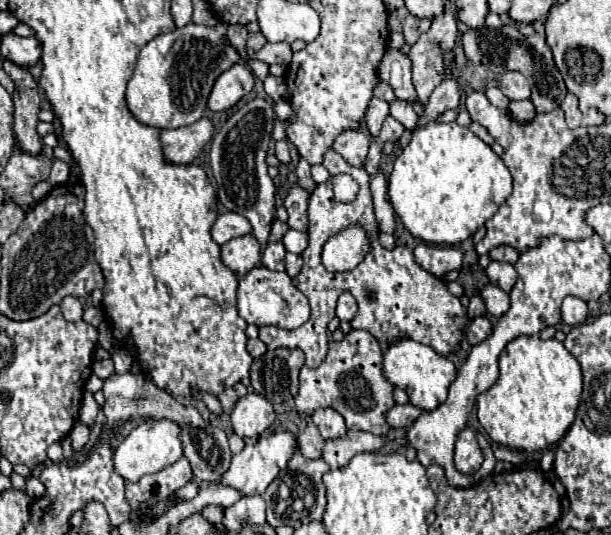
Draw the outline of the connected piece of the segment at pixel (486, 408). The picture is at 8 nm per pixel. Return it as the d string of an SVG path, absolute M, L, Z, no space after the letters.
M518 336L500 354L500 376L492 388L482 392L476 398L478 420L482 428L488 432L490 440L512 450L522 452L538 452L556 446L562 440L564 432L572 424L582 394L582 372L576 358L564 348L556 338L542 340L538 336Z

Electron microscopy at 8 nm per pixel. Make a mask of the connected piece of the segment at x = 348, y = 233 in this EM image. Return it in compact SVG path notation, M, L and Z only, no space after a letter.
M352 224L332 236L322 250L322 264L328 272L352 270L370 252L370 234L364 226Z

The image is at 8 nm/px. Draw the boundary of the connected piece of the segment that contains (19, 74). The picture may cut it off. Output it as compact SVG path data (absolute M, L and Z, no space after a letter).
M4 62L4 72L14 82L14 124L12 132L22 152L38 156L42 152L42 140L36 132L38 112L40 112L40 96L38 86L32 74L26 68L20 68L12 62Z

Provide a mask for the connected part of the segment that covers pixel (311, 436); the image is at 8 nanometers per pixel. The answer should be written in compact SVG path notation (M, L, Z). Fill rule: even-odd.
M306 418L306 430L298 436L300 440L300 454L304 458L322 458L322 448L324 448L324 438L320 436L320 432L316 430L316 426L312 424L310 418Z

